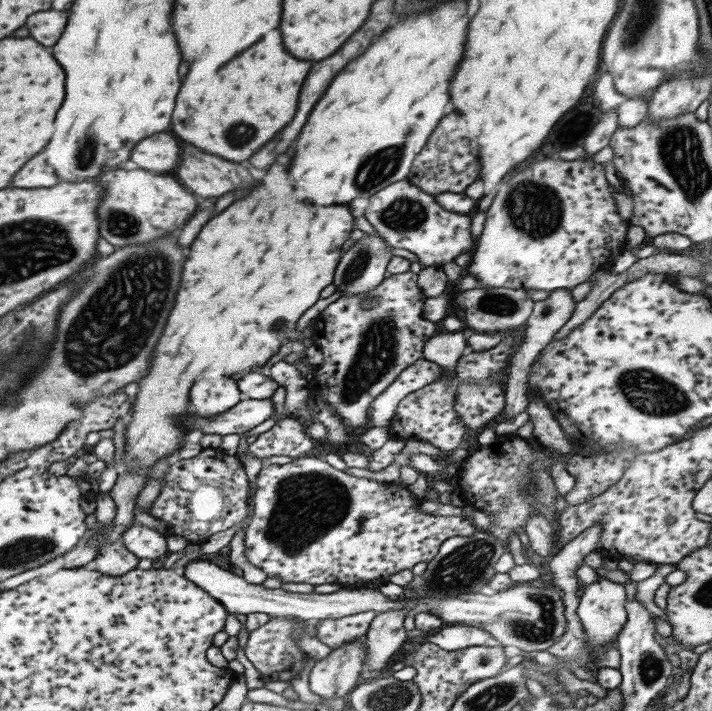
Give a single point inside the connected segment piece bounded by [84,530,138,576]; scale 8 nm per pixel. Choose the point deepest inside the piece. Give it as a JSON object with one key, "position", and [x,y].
{"position":[113,559]}

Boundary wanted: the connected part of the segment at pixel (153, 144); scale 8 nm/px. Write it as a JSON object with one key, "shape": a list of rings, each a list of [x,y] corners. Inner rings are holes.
{"shape":[[[165,132],[149,136],[131,150],[131,162],[141,170],[157,172],[157,175],[169,172],[179,162],[177,140]]]}

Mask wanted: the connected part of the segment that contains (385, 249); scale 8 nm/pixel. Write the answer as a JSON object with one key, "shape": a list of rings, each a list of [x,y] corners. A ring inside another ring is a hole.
{"shape":[[[363,233],[359,241],[342,252],[332,284],[341,295],[364,293],[384,279],[387,264],[393,257],[391,247],[375,234]]]}

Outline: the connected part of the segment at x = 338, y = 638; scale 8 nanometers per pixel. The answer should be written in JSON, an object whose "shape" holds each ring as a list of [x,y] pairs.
{"shape":[[[357,612],[357,614],[343,616],[338,619],[318,620],[314,628],[314,637],[335,650],[347,642],[355,642],[357,638],[363,638],[369,628],[375,612]]]}

